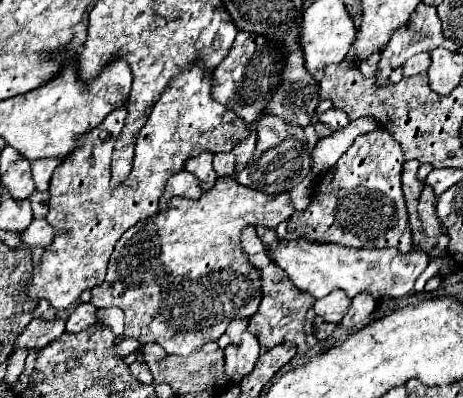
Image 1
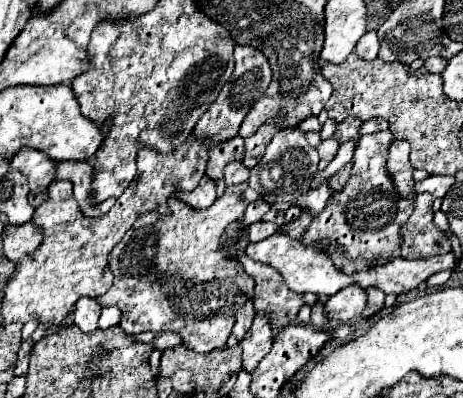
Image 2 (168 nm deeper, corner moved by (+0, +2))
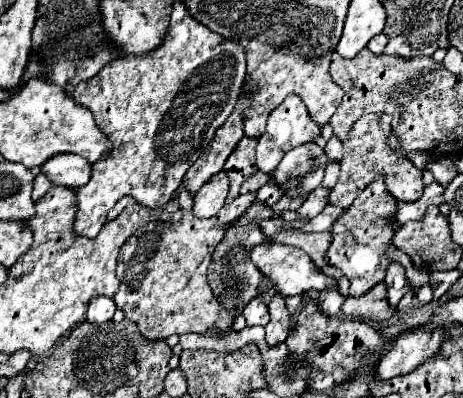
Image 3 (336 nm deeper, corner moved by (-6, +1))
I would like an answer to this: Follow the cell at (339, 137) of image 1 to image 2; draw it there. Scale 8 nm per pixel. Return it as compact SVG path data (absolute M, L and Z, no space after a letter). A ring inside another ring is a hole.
M332 136L332 138L328 138L328 140L324 140L316 150L318 150L318 154L320 154L320 170L324 170L328 164L330 164L330 160L332 160L332 156L336 156L336 152L338 152L338 138L336 136Z

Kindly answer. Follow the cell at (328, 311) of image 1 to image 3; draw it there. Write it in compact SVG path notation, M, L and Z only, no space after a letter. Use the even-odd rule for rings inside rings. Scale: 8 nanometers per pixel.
M380 283L362 297L346 297L342 305L342 313L350 319L360 319L366 323L370 321L382 323L394 315L394 309L388 305L386 285Z

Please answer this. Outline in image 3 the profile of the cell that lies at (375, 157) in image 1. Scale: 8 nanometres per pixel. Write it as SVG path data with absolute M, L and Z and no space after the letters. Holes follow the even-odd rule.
M378 177L368 185L368 189L364 189L356 197L354 205L332 227L332 245L326 253L326 261L328 265L340 267L342 273L350 279L352 297L360 297L368 293L368 289L372 289L376 283L384 281L386 267L390 265L390 259L384 255L386 245L392 243L392 237L396 233L394 221L392 221L396 203L398 201L386 191L382 177Z

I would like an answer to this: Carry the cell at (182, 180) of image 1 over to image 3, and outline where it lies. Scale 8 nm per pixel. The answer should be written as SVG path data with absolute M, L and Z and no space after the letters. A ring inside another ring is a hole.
M218 173L216 177L212 177L212 181L206 183L204 189L200 189L194 195L194 215L202 219L214 217L224 207L228 187L230 187L230 181L226 173Z

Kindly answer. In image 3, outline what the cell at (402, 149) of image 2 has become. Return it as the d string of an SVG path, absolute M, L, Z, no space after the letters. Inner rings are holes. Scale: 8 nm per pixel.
M364 115L356 121L350 131L350 139L344 141L344 157L340 161L340 179L330 191L332 205L352 205L352 201L378 177L386 177L386 189L398 201L412 203L422 197L424 183L422 171L414 167L414 163L406 157L396 155L388 145L388 133L392 129L390 115Z

